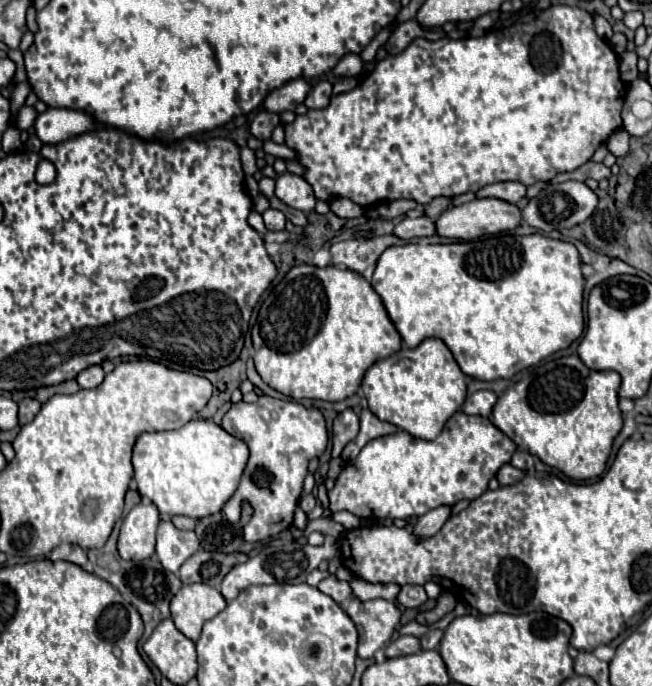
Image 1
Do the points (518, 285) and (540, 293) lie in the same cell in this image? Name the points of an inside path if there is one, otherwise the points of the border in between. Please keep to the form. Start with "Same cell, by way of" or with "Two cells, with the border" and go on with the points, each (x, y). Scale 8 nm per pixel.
Same cell, by way of (538, 291)

